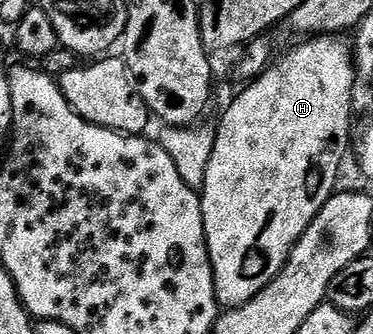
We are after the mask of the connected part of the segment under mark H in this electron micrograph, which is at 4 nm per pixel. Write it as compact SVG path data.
M320 35L304 42L296 43L290 49L278 56L263 74L250 80L247 87L227 107L227 112L217 122L213 157L209 157L209 169L205 169L205 181L201 188L199 204L203 210L203 228L207 238L207 252L211 258L211 268L215 270L215 296L219 298L219 307L230 309L240 307L249 302L269 281L273 281L281 273L285 261L297 245L301 233L309 229L313 217L336 194L335 182L339 179L339 170L343 167L343 154L347 151L347 142L351 139L351 102L355 99L355 83L357 72L352 48L338 35Z

